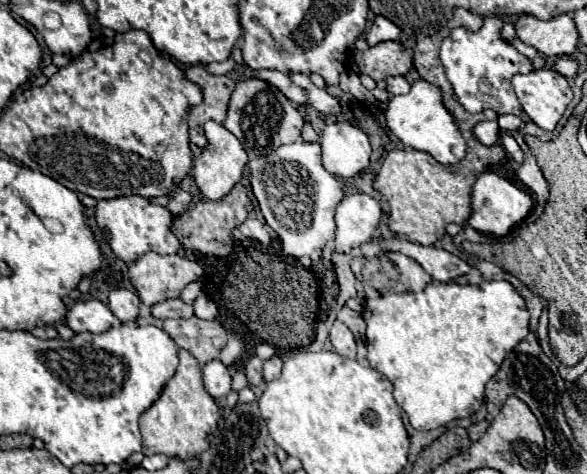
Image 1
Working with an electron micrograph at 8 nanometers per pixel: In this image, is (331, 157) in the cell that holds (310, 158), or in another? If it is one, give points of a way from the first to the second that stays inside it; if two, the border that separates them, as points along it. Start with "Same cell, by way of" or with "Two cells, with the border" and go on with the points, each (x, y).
Two cells, with the border (318, 141), (321, 145), (321, 158), (324, 169), (345, 182)

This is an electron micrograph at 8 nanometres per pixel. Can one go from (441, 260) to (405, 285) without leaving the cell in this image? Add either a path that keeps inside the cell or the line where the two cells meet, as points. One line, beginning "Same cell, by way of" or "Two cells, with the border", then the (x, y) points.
Two cells, with the border (387, 251), (403, 253), (411, 257), (424, 268), (424, 271), (433, 280)

